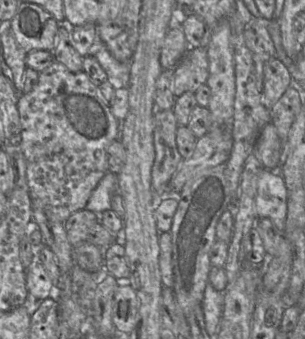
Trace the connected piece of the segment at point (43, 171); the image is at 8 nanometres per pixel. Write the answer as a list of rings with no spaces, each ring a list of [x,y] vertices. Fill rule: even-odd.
[[[57,61],[39,73],[39,81],[32,91],[19,96],[18,110],[32,203],[50,210],[65,223],[73,213],[86,208],[93,190],[108,172],[107,149],[119,137],[120,122],[84,71],[71,72]]]

